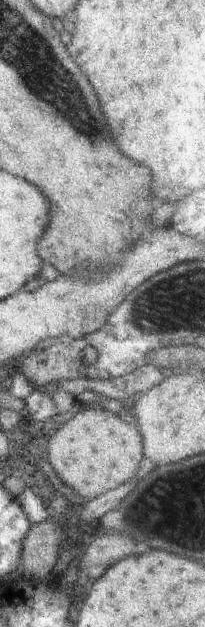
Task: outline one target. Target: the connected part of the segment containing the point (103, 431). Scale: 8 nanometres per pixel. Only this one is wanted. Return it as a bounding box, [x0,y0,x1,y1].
[48,409,142,496]

